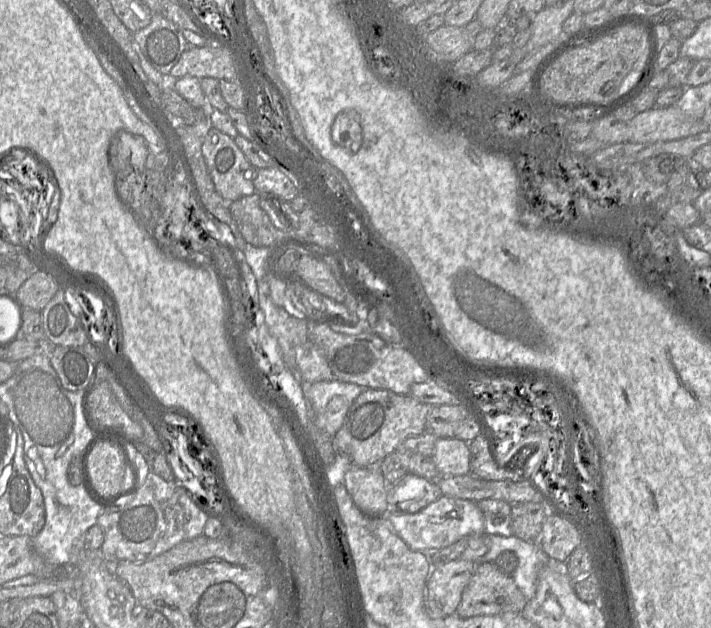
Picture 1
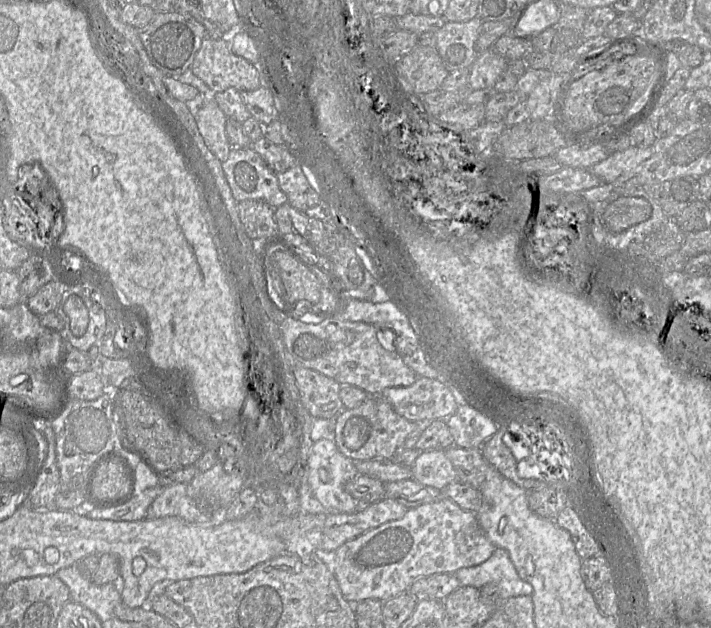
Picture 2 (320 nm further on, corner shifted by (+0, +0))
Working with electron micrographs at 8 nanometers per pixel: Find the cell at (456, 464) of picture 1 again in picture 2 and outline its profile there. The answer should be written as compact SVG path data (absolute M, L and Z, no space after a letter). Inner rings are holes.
M445 450L422 451L411 468L413 479L438 490L443 490L457 480L456 472Z

